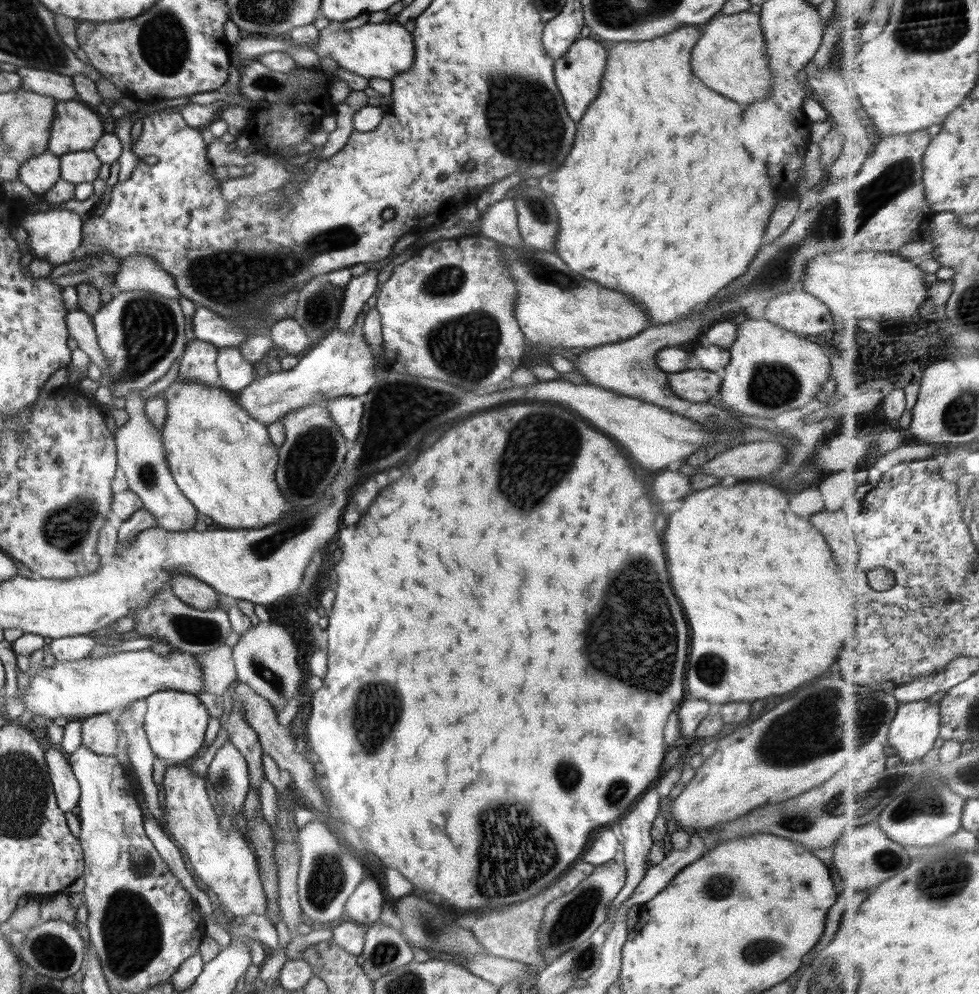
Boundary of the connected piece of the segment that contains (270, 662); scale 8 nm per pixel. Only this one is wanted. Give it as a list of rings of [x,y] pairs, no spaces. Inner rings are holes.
[[[264,622],[251,626],[244,634],[240,634],[238,643],[232,647],[232,660],[238,682],[248,684],[256,694],[264,697],[277,713],[282,712],[288,701],[298,695],[302,685],[298,649],[292,634],[280,624]]]

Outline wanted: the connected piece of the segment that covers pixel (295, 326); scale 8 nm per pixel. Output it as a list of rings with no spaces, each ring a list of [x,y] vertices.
[[[291,317],[271,325],[267,334],[274,342],[275,348],[283,348],[288,355],[292,356],[304,352],[311,344],[303,326]]]

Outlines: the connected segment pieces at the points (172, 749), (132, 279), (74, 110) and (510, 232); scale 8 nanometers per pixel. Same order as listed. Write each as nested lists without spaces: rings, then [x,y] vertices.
[[[164,690],[146,697],[148,705],[143,728],[151,749],[158,758],[172,763],[192,759],[205,746],[210,716],[206,707],[194,694]]]
[[[132,254],[121,258],[113,281],[121,291],[148,291],[155,295],[178,300],[181,292],[174,278],[153,258],[145,254]]]
[[[57,101],[54,112],[48,151],[56,156],[93,150],[105,133],[99,113],[86,103]]]
[[[504,199],[492,204],[480,215],[479,230],[484,238],[506,246],[523,246],[517,223],[518,211],[512,200]]]

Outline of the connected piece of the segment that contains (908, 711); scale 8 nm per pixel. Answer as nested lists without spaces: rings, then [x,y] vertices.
[[[918,700],[904,703],[890,731],[890,744],[908,763],[924,760],[936,746],[942,730],[941,703]]]

